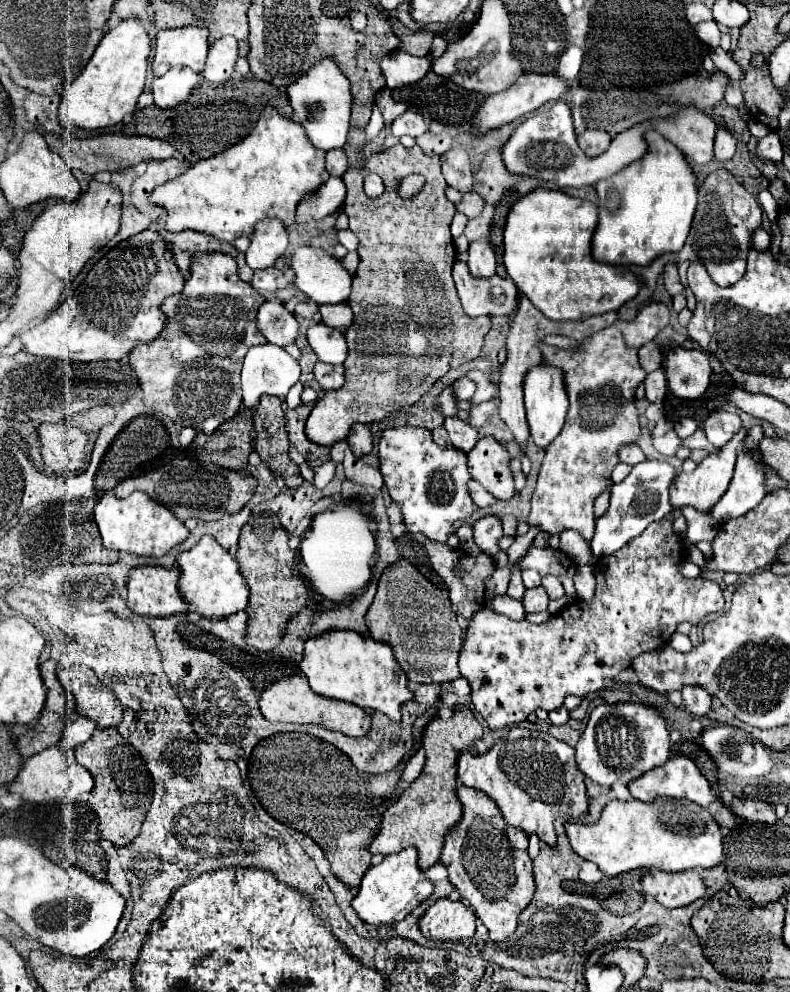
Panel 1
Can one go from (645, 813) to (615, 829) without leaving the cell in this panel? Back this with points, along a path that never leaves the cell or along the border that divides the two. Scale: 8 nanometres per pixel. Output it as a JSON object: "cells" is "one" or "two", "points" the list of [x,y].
{"cells":"one","points":[[630,815]]}

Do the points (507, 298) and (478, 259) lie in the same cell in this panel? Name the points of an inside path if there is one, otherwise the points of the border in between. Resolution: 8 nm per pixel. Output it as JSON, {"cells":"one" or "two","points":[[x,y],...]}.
{"cells":"two","points":[[466,262],[469,272],[475,278],[492,278],[496,275]]}

